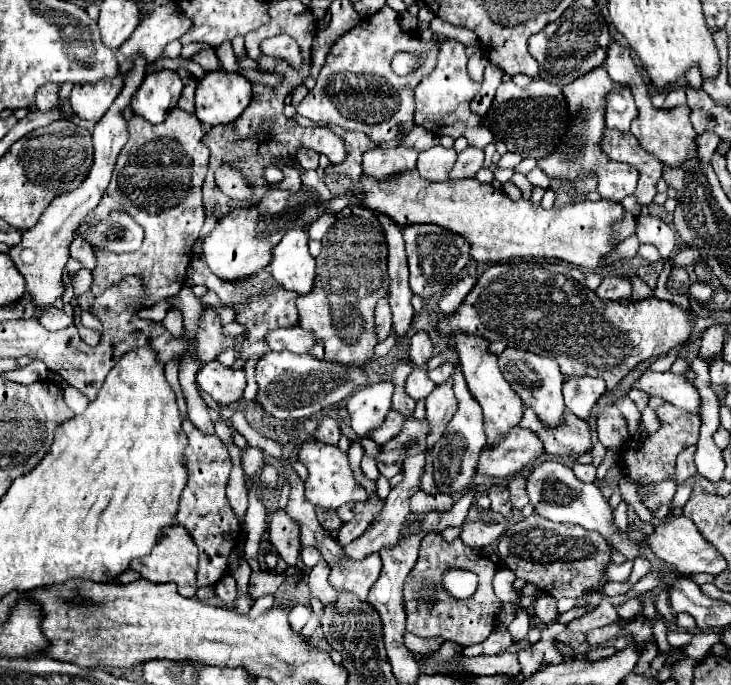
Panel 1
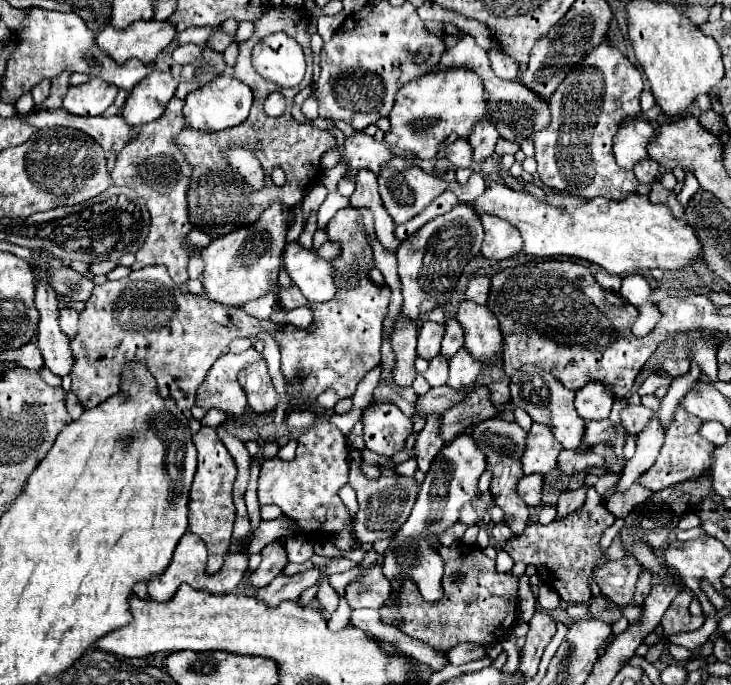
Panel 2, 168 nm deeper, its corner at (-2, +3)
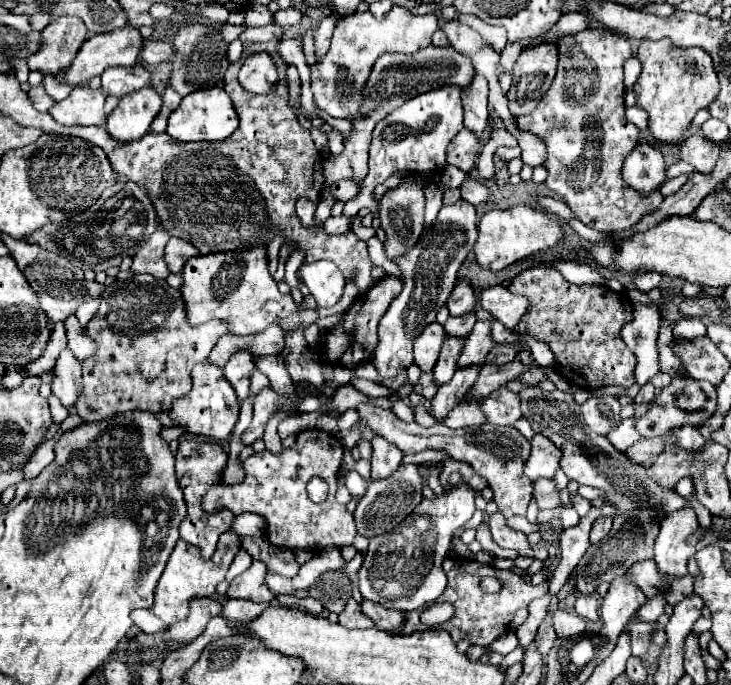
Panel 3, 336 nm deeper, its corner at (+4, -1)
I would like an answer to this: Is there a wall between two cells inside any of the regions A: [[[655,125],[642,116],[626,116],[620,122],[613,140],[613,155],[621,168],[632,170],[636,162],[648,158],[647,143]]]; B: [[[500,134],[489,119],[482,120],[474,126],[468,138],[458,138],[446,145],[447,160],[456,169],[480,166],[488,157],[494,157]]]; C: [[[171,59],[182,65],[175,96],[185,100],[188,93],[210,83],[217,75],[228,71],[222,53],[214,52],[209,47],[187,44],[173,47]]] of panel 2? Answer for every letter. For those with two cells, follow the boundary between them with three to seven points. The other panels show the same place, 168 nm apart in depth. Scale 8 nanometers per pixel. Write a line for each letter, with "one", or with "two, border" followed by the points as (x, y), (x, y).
A: one
B: two, border (467, 138), (466, 140), (471, 148), (471, 161), (474, 165)
C: two, border (203, 46), (201, 54), (183, 66)

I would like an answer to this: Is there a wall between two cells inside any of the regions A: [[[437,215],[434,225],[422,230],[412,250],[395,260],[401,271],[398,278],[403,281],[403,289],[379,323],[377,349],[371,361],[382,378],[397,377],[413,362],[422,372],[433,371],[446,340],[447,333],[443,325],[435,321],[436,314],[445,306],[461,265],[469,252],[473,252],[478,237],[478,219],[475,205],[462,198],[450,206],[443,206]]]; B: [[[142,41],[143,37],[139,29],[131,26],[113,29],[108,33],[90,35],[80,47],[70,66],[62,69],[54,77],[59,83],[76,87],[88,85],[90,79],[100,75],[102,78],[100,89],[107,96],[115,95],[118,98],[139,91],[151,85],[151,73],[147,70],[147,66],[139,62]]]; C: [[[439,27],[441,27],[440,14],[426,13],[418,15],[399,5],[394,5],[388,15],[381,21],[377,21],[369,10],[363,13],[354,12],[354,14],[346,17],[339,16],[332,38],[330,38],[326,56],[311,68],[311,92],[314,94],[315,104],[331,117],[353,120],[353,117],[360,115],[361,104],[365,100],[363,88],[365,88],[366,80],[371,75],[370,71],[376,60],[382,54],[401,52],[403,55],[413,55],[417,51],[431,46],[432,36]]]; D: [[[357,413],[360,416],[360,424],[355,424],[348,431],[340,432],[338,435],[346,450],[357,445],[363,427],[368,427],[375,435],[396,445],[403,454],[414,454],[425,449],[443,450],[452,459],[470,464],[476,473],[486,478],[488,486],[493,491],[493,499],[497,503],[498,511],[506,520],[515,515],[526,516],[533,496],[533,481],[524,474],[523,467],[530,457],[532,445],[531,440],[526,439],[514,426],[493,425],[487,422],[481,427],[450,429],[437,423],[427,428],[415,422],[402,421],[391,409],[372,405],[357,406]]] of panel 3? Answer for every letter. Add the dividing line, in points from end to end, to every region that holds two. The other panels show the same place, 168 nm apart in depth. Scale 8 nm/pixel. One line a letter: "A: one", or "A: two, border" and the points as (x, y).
A: two, border (434, 321), (430, 322), (413, 340), (413, 361)
B: two, border (138, 62), (130, 66), (108, 67), (101, 76)
C: one
D: one

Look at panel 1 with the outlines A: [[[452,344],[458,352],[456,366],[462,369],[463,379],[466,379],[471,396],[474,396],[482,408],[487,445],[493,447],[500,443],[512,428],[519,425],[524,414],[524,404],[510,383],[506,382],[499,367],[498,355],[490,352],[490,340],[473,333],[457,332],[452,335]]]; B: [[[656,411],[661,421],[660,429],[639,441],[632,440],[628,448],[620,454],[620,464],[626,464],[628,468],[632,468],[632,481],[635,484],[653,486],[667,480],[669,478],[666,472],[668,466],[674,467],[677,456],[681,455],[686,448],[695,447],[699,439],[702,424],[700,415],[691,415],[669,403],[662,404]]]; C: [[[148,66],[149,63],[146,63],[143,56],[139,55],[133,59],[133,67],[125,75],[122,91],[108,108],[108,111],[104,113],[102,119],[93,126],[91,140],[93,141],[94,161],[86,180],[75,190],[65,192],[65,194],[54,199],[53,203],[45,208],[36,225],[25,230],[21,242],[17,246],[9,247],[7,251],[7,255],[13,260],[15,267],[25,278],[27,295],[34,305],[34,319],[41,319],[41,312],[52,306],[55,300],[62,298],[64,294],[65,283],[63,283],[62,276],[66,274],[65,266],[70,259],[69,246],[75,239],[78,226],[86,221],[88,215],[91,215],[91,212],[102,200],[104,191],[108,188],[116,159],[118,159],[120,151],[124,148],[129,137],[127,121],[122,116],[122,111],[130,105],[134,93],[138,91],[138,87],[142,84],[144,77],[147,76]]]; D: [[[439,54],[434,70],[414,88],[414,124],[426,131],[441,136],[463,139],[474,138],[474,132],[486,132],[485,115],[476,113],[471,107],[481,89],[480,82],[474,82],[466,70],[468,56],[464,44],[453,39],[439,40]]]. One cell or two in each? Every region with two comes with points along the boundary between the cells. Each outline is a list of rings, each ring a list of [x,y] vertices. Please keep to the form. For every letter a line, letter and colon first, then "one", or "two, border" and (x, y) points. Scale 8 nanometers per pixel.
A: one
B: one
C: one
D: one

